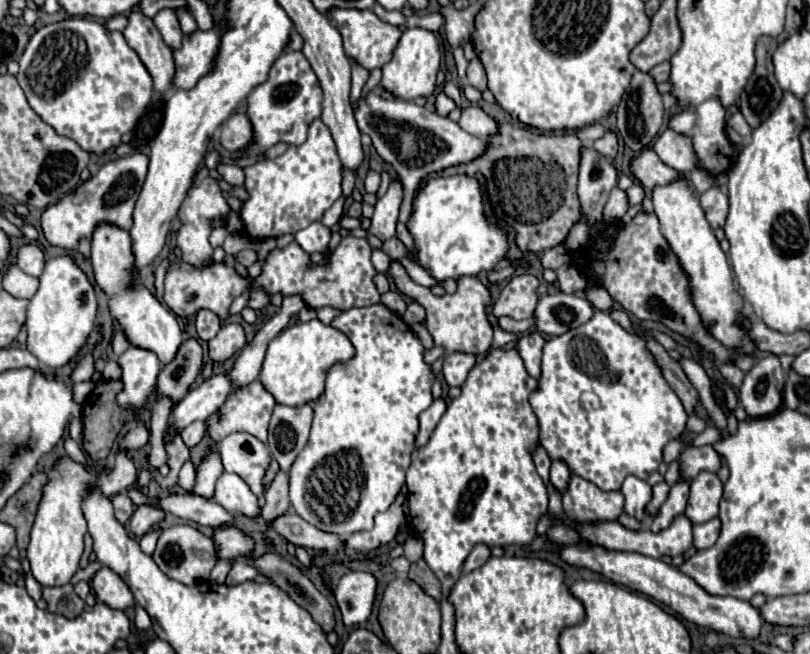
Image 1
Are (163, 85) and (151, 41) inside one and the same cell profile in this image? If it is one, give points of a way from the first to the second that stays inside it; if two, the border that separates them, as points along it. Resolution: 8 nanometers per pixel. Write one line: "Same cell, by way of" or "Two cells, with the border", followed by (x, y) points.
Same cell, by way of (158, 63)

